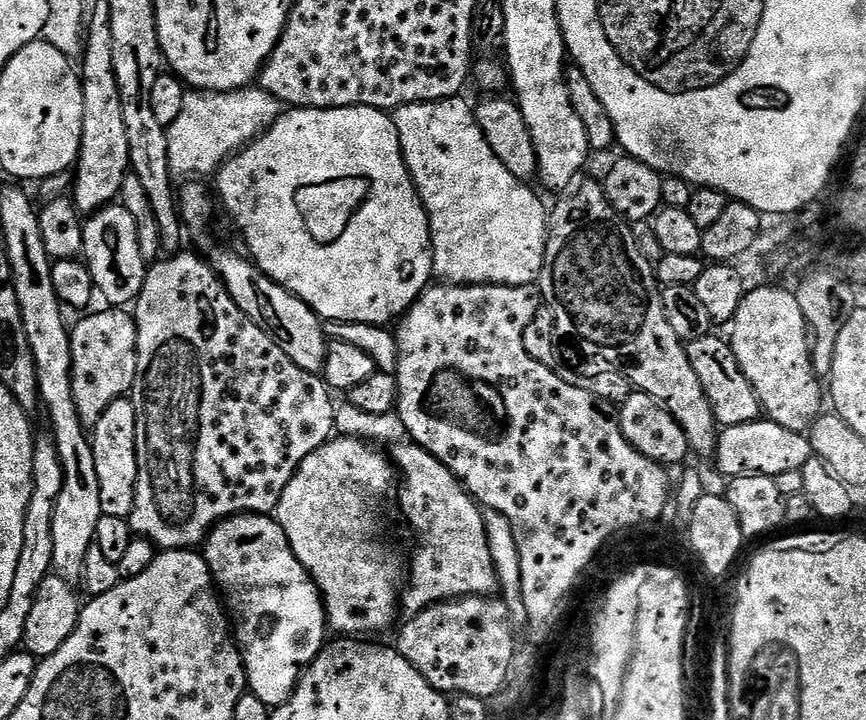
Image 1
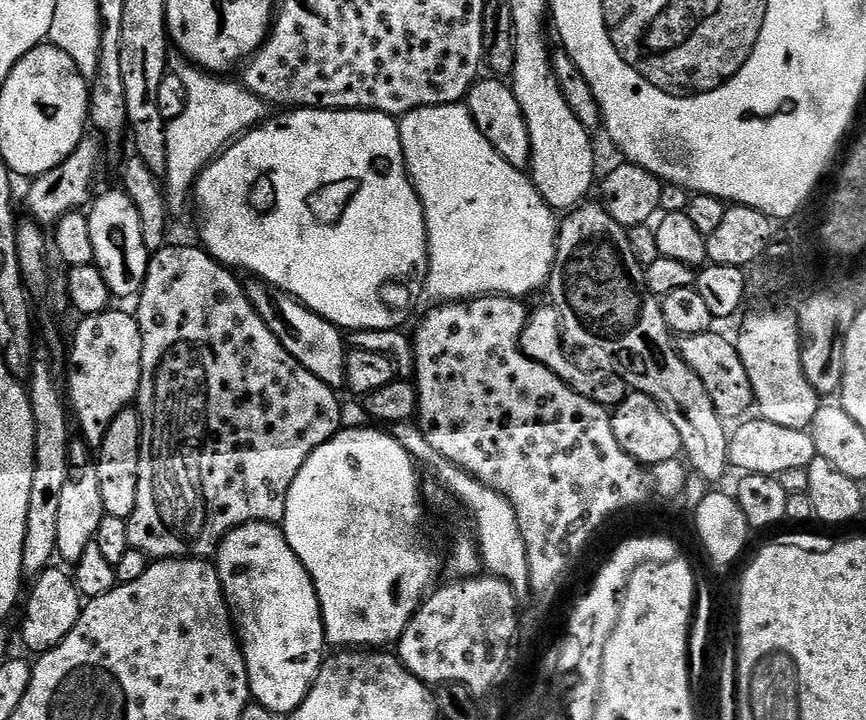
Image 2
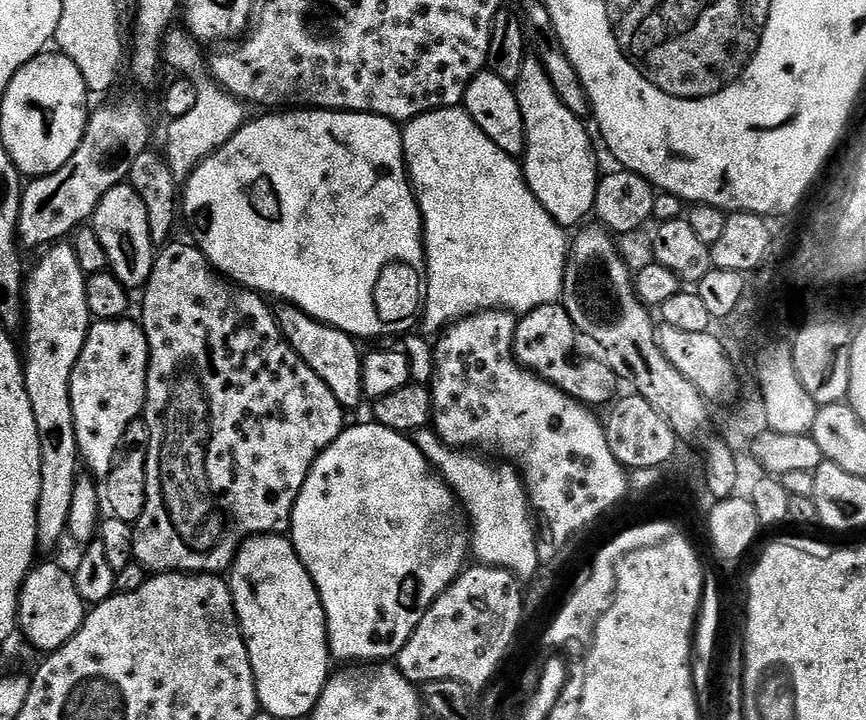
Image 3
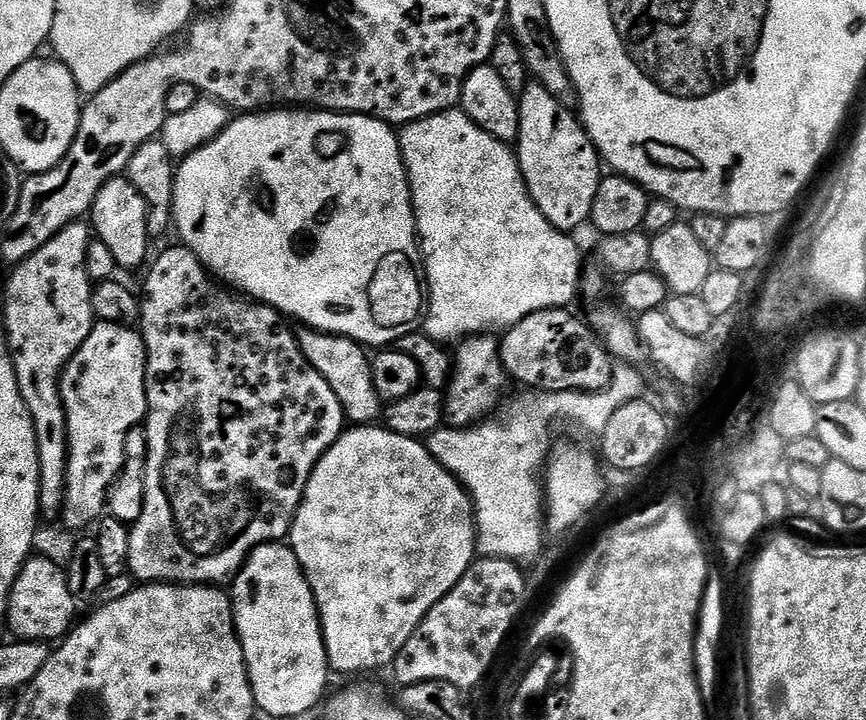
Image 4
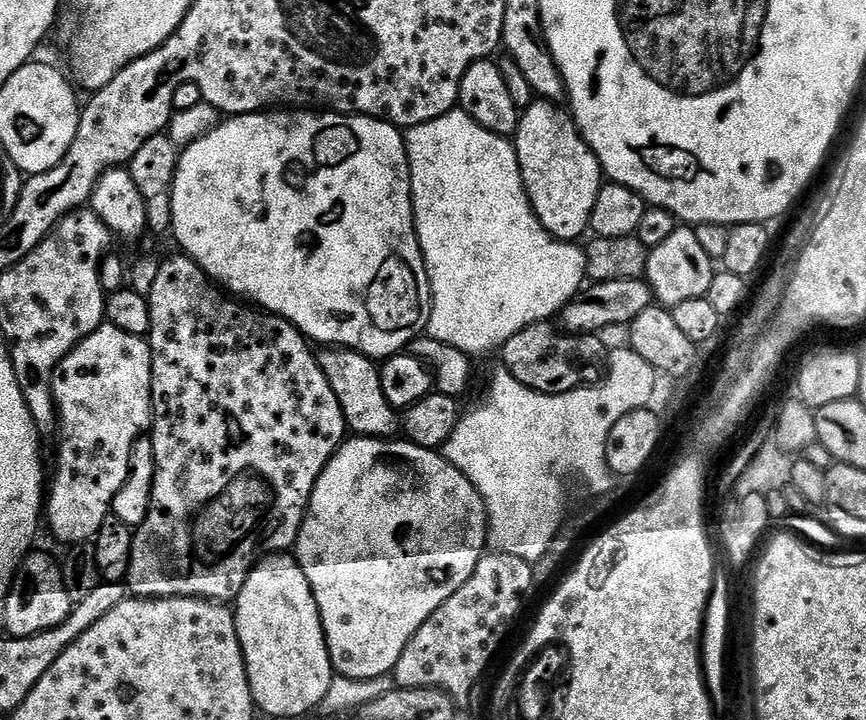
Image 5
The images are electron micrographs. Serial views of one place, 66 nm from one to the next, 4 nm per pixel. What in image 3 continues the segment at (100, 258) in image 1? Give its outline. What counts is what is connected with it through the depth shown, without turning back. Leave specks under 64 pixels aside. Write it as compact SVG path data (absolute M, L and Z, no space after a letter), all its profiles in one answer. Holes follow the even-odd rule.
M125 182L114 186L100 199L92 212L90 228L98 247L105 252L107 267L112 275L125 288L139 289L146 279L146 264L140 260L149 259L147 240L150 240L150 236L144 203L138 198L131 184Z

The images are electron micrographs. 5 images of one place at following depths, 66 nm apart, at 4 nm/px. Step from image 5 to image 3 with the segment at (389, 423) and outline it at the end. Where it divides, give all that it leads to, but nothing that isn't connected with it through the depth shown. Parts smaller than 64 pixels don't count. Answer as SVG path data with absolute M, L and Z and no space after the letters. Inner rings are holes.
M281 303L279 307L274 312L276 325L289 346L298 354L298 358L302 358L302 362L306 362L306 366L310 366L310 370L314 370L314 374L318 374L318 378L322 378L322 382L330 386L330 394L338 398L345 410L358 407L360 400L365 399L365 394L360 374L362 352L361 349L356 349L357 341L342 330L318 322L313 316L307 316L301 308L292 304Z

